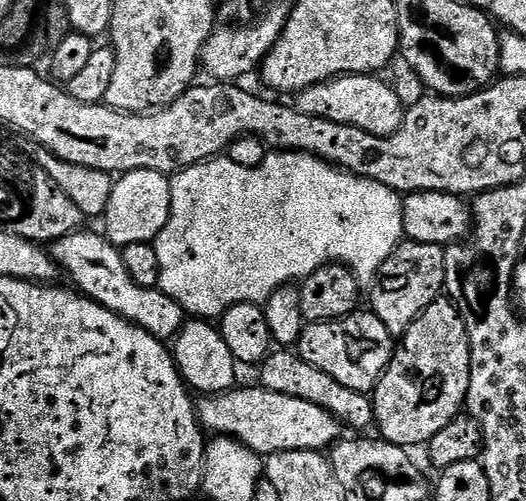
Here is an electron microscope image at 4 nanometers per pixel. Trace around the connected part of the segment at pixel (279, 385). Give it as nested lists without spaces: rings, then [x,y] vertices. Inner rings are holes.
[[[274,350],[262,361],[261,387],[272,390],[276,394],[288,394],[288,398],[304,398],[304,402],[316,402],[324,410],[328,410],[347,429],[366,428],[374,424],[374,401],[367,393],[348,390],[348,386],[340,386],[336,378],[328,378],[324,370],[316,370],[316,366],[308,366],[304,358],[300,358],[294,350]]]

